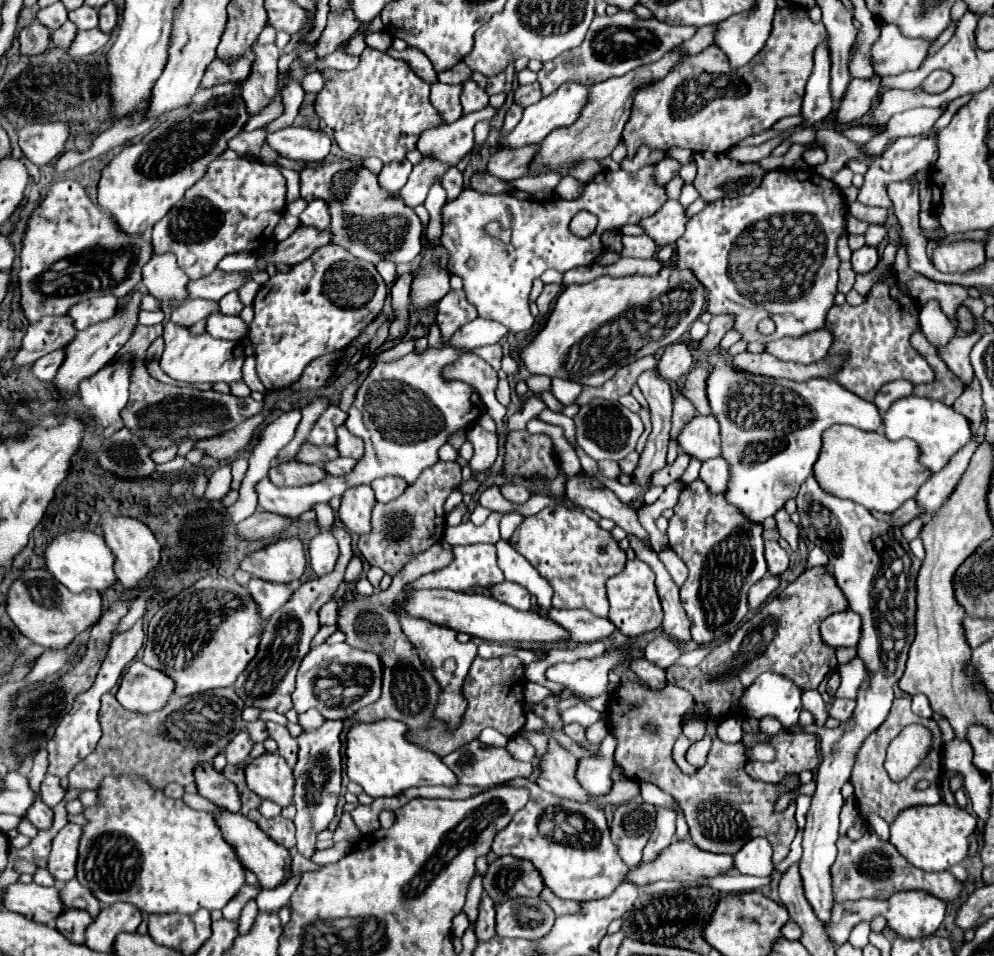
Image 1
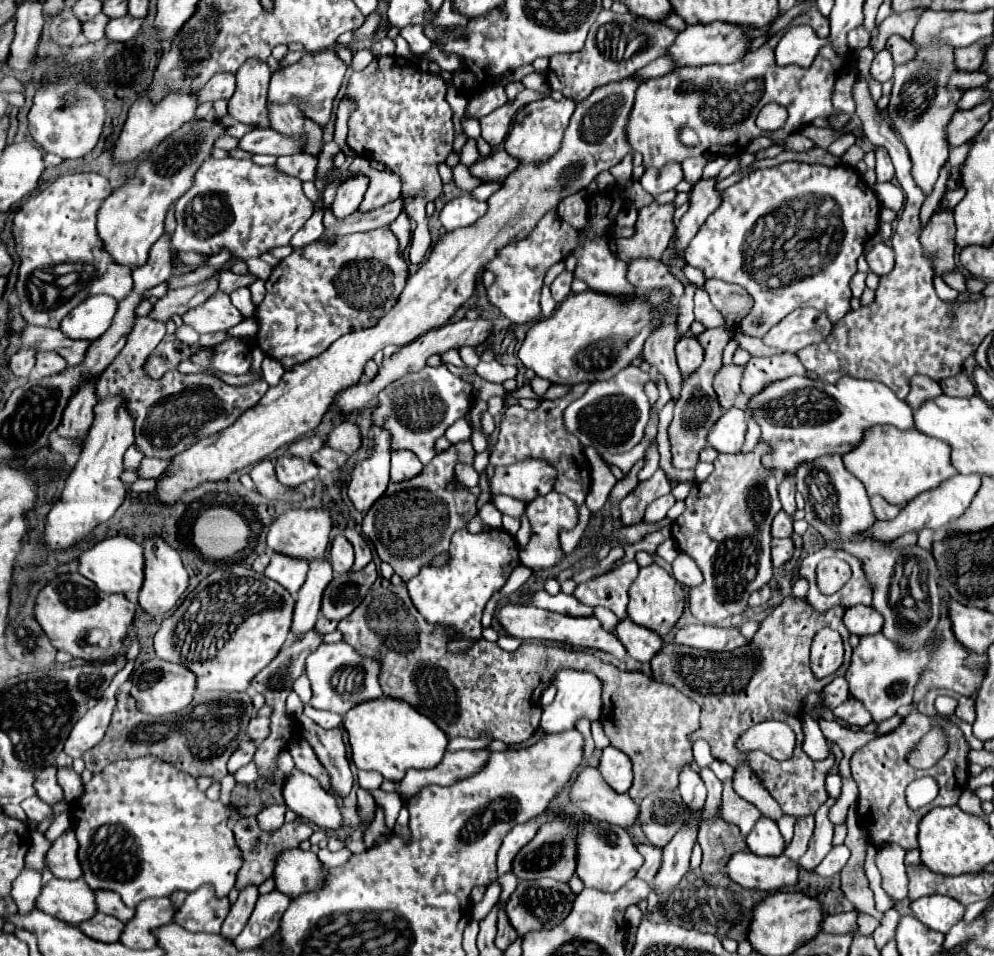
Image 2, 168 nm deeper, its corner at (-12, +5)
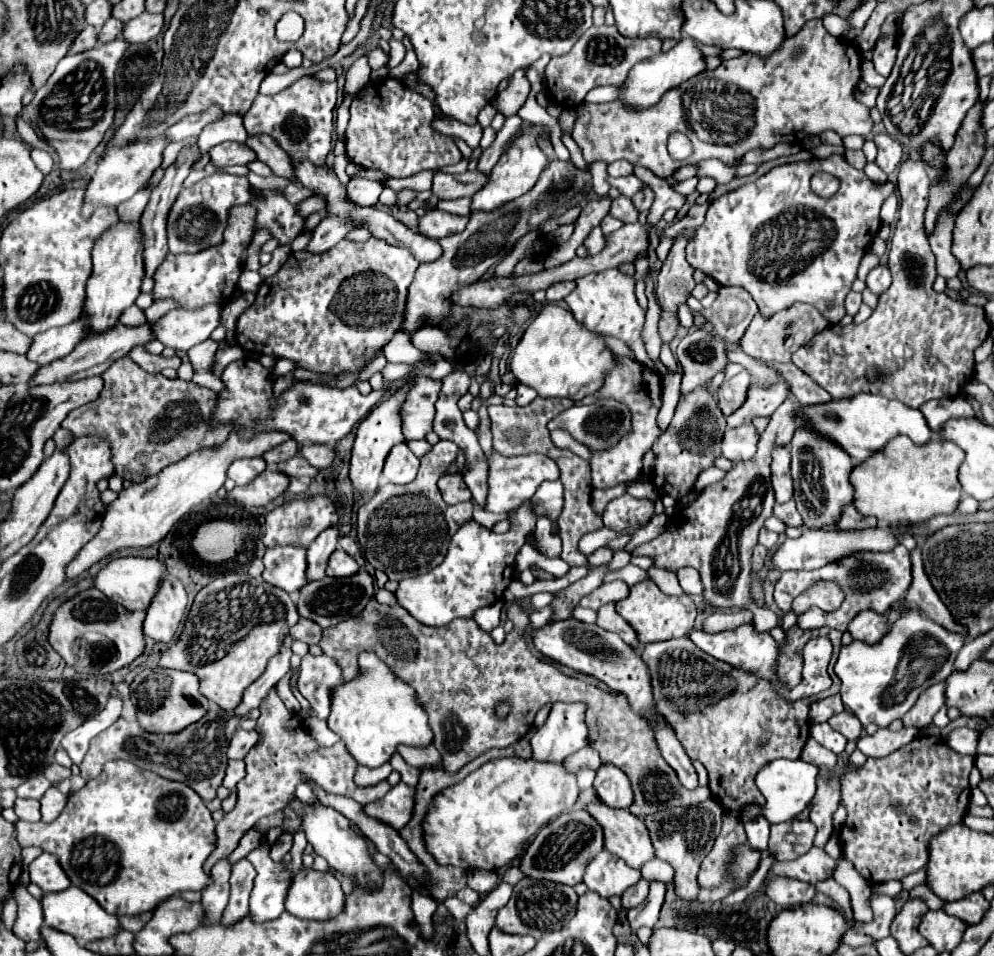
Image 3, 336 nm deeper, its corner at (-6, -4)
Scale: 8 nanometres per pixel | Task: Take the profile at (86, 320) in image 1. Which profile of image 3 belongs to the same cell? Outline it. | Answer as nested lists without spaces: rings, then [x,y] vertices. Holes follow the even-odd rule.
[[[74,321],[70,325],[64,325],[62,329],[48,329],[46,333],[38,333],[32,337],[26,357],[44,367],[58,357],[72,353],[78,337],[82,337],[82,321]]]

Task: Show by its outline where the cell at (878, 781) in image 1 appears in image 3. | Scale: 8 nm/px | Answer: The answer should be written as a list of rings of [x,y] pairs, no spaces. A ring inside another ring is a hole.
[[[920,735],[898,751],[892,751],[880,759],[868,759],[858,771],[848,773],[842,779],[842,805],[848,811],[848,819],[842,825],[838,839],[842,857],[848,859],[854,869],[872,885],[888,879],[902,879],[928,863],[928,843],[934,835],[946,827],[964,819],[970,805],[968,775],[974,767],[974,757],[962,757],[954,753],[942,739]]]

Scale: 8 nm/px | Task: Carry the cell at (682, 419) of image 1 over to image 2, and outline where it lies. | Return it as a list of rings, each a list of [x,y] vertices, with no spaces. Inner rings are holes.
[[[718,326],[718,328],[698,336],[698,340],[700,340],[700,344],[704,348],[704,362],[694,374],[690,374],[684,380],[680,400],[674,406],[674,418],[672,418],[672,424],[668,428],[670,444],[672,444],[672,466],[674,468],[696,468],[698,452],[706,446],[708,428],[712,428],[712,424],[722,414],[722,408],[720,408],[720,404],[716,400],[716,392],[712,388],[712,376],[722,366],[722,350],[730,342],[730,332],[732,330],[728,326]]]

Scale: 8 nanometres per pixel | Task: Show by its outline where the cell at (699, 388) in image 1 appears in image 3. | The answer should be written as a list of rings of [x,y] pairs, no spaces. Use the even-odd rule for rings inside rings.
[[[742,371],[736,377],[732,377],[730,381],[722,383],[722,387],[718,389],[718,399],[720,399],[720,409],[726,417],[742,407],[750,385],[752,385],[752,377],[748,371]]]

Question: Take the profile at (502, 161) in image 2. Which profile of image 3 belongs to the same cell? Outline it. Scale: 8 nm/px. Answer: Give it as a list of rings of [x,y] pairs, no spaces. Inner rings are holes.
[[[464,171],[460,175],[436,173],[432,181],[432,195],[438,199],[458,199],[458,197],[472,197],[478,189],[482,189],[486,175],[478,171]]]

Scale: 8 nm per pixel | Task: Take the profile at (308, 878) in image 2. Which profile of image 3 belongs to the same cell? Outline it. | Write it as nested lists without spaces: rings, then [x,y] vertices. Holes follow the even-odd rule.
[[[302,869],[292,879],[286,911],[310,919],[310,921],[328,921],[344,911],[346,895],[340,887],[340,881],[330,873]]]

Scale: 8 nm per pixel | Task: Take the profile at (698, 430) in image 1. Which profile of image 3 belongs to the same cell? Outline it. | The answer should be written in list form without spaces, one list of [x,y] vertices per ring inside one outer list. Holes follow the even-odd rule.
[[[752,423],[742,425],[738,429],[726,429],[724,441],[722,441],[722,455],[734,463],[750,459],[756,453],[758,439],[760,435]]]

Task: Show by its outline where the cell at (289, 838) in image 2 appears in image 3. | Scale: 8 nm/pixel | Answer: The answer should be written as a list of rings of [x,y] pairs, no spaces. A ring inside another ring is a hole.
[[[282,833],[282,835],[276,839],[276,843],[272,845],[270,857],[272,857],[274,861],[282,861],[284,855],[290,851],[290,847],[292,847],[292,835],[290,835],[290,833]]]

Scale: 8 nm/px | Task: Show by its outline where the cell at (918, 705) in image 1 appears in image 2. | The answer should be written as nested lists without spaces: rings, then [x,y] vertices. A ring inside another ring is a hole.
[[[938,696],[936,698],[936,702],[934,702],[934,706],[936,706],[936,710],[940,712],[940,714],[954,714],[954,708],[956,708],[956,700],[952,698],[952,696]]]

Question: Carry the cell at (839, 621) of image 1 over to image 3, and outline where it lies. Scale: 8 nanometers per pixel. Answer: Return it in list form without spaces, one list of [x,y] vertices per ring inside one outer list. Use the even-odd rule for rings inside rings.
[[[862,611],[854,621],[850,621],[850,629],[854,639],[866,641],[866,643],[878,643],[888,633],[888,619],[886,615],[874,613],[874,611]]]

